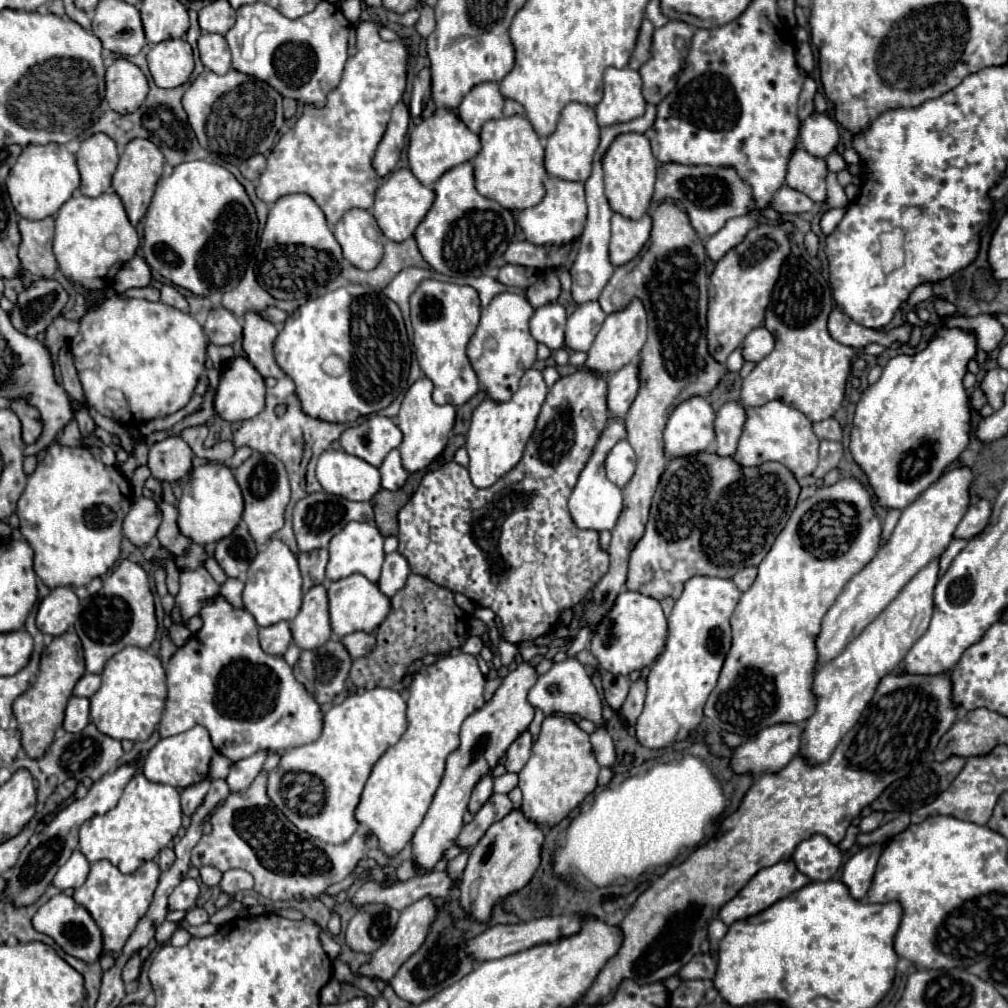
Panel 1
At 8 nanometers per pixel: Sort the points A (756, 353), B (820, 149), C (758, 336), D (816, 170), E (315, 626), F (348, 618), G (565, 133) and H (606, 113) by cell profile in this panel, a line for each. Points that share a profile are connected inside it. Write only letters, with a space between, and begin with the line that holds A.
A C
B
D
E
F
G
H

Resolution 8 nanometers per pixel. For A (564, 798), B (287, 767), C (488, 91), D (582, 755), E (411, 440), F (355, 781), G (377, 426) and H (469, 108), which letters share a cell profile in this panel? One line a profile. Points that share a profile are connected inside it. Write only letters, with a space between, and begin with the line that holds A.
A D
B F
C H
E
G

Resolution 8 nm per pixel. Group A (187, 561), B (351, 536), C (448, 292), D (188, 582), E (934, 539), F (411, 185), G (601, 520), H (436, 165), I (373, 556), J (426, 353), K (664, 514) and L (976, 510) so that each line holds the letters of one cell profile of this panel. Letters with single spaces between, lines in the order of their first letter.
A
B I
C J
D
E
F
G
H
K
L

